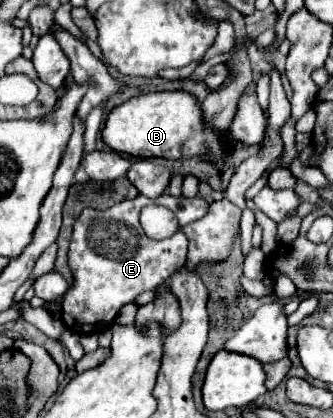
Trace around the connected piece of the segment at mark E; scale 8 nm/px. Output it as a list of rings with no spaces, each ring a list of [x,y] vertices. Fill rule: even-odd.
[[[164,193],[162,197],[158,197],[154,201],[150,201],[144,195],[138,195],[136,199],[122,201],[104,211],[84,209],[74,223],[70,249],[68,249],[68,267],[74,275],[74,285],[62,301],[62,315],[68,319],[72,317],[72,321],[76,323],[76,329],[72,329],[72,331],[76,331],[78,335],[108,329],[116,321],[116,317],[124,305],[132,303],[142,291],[158,289],[160,285],[164,285],[170,279],[170,275],[176,273],[186,263],[188,241],[186,241],[184,233],[178,231],[170,239],[152,241],[140,229],[140,223],[138,223],[140,209],[150,203],[172,209],[174,215],[178,217],[180,227],[188,225],[190,221],[198,221],[200,217],[206,215],[206,209],[208,209],[208,201],[202,197],[174,199],[174,197],[170,197],[170,193]],[[96,227],[100,229],[98,233],[102,233],[102,235],[98,235],[98,243],[94,243],[94,247],[92,247],[88,235],[92,229],[96,231]]]

